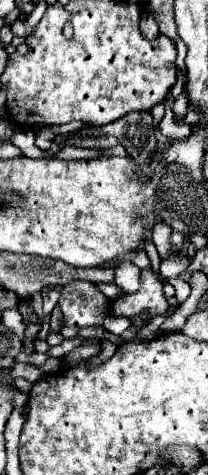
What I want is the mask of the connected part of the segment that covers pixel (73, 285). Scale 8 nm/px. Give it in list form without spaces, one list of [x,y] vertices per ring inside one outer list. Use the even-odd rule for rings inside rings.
[[[71,280],[61,288],[57,306],[63,312],[63,338],[77,338],[81,328],[101,326],[109,316],[109,298],[93,282]]]

